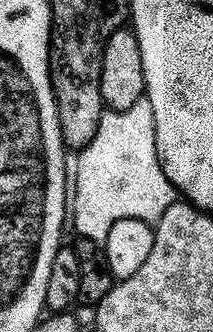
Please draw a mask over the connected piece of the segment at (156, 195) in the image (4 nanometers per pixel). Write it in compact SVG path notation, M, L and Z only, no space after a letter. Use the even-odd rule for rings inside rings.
M141 99L135 102L135 106L122 112L102 111L95 138L91 138L91 142L86 148L80 149L76 156L79 162L79 174L76 175L71 220L73 216L73 228L83 239L89 240L85 242L103 242L107 239L111 226L120 219L141 219L147 224L156 225L163 210L167 210L167 206L173 204L175 189L167 178L161 159L157 156L155 122L148 99Z

